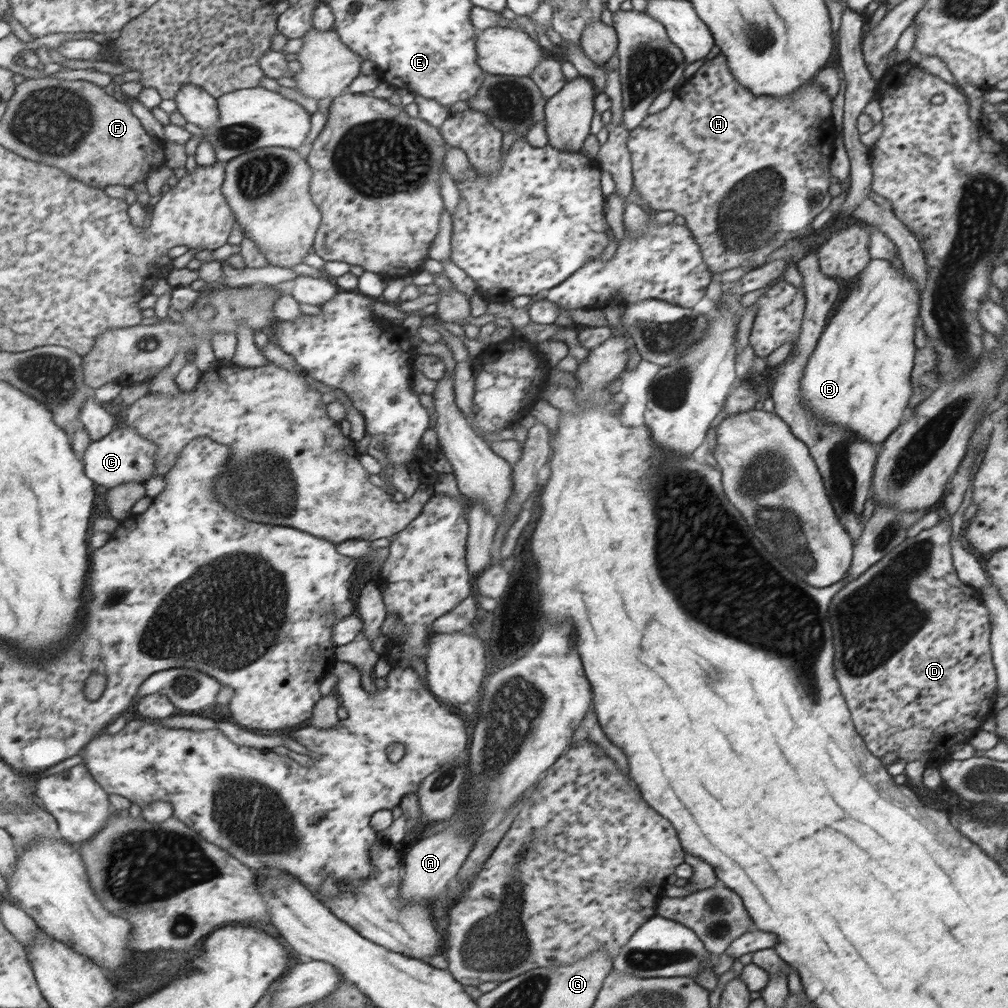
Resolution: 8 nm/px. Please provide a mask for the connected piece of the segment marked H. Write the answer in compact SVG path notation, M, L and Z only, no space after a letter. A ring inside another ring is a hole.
M719 53L712 60L705 60L696 72L687 78L685 84L674 90L674 97L663 110L649 112L633 130L629 130L626 148L631 162L632 186L635 187L639 198L656 213L672 211L675 215L685 219L684 226L700 245L704 263L708 264L709 272L722 273L724 270L737 268L737 266L749 266L751 269L760 267L773 250L783 246L793 236L806 237L809 235L812 232L811 222L831 200L827 194L827 188L829 188L829 178L831 178L829 160L831 160L831 152L833 152L831 144L833 144L835 130L833 130L833 124L827 122L827 120L831 120L829 108L831 108L831 100L827 98L824 88L816 82L797 89L791 96L783 99L773 95L757 96L753 94L736 80L728 68L725 55ZM809 170L817 170L813 184L809 184Z

